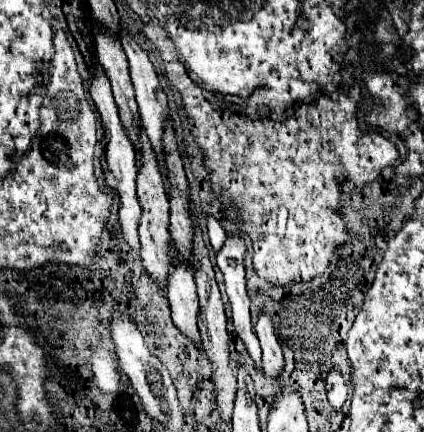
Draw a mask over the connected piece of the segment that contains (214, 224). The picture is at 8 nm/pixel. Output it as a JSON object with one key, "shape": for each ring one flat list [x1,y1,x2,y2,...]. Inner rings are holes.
{"shape":[[208,217,208,239,210,239,216,253,222,249,224,241,226,241,226,231,222,229,220,221,214,219,214,217]]}

